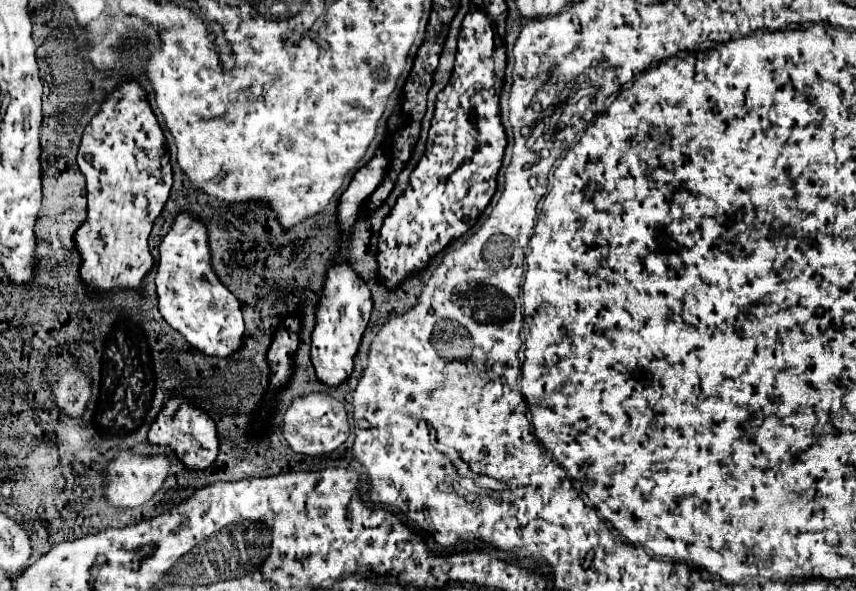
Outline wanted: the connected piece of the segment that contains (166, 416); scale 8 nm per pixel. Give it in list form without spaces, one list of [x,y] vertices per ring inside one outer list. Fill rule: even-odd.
[[[173,397],[167,401],[167,405],[161,409],[155,423],[151,425],[147,439],[151,445],[171,449],[187,471],[203,471],[203,469],[211,467],[219,453],[219,441],[217,441],[217,431],[215,431],[213,419],[209,419],[209,415],[203,409],[189,405],[181,397]]]

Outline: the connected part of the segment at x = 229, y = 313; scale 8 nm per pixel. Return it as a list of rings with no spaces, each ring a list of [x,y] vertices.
[[[177,215],[171,231],[161,243],[161,259],[155,277],[159,311],[191,347],[209,357],[231,357],[243,347],[243,317],[239,301],[223,287],[211,269],[207,231],[191,215]]]

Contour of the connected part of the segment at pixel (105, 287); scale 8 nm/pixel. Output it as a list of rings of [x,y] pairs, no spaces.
[[[123,83],[115,93],[105,99],[101,111],[85,127],[77,153],[77,165],[87,181],[87,221],[75,233],[75,245],[81,255],[79,277],[87,291],[97,295],[117,289],[131,289],[143,293],[143,279],[153,267],[147,237],[151,233],[153,221],[159,217],[169,197],[169,189],[173,183],[163,131],[149,103],[143,99],[145,93],[137,83]]]

